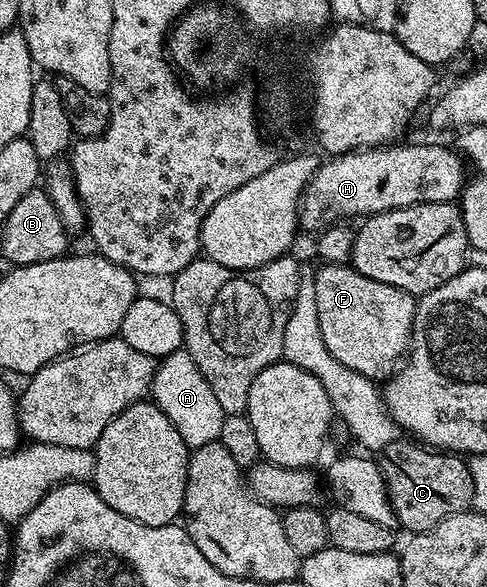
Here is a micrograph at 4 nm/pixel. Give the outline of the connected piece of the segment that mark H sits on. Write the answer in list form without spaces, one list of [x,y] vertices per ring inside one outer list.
[[[400,141],[395,145],[381,145],[371,149],[353,151],[347,155],[333,155],[321,162],[316,175],[309,181],[300,197],[300,227],[303,230],[319,232],[333,221],[343,220],[343,215],[367,217],[395,207],[409,207],[419,203],[456,203],[464,191],[466,163],[459,151],[440,143],[408,143]]]

